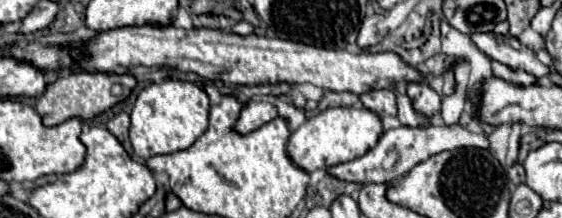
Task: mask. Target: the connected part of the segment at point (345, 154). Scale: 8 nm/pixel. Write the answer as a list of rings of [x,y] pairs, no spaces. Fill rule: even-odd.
[[[329,107],[307,119],[297,131],[291,133],[287,153],[291,155],[291,159],[295,159],[295,163],[299,163],[299,167],[311,173],[315,169],[327,169],[365,155],[369,149],[375,147],[381,133],[383,125],[377,113],[365,107]]]

